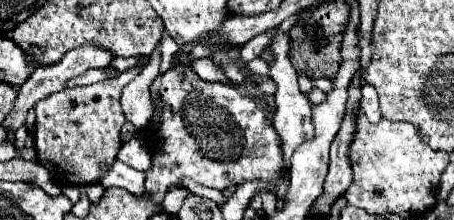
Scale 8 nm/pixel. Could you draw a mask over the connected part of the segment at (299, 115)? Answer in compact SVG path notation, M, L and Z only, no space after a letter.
M279 32L273 42L271 42L273 54L275 54L275 62L269 66L271 68L271 78L277 84L277 92L275 92L275 104L277 104L277 112L273 116L273 126L277 130L277 134L281 136L283 142L283 156L285 156L285 164L289 166L289 158L293 154L293 150L297 146L301 146L305 140L313 138L313 122L311 122L311 102L309 98L299 90L297 86L297 72L289 62L289 34Z

